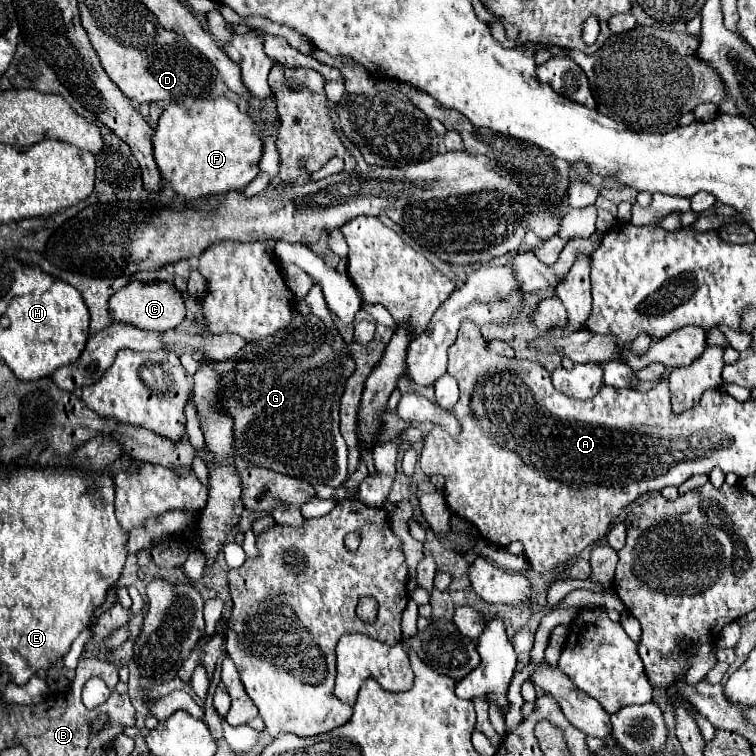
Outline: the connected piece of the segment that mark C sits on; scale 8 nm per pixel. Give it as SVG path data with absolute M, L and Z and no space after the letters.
M131 281L131 285L125 285L123 289L119 289L119 293L115 293L115 297L111 297L109 313L117 323L129 323L143 331L165 333L169 329L175 329L185 319L185 305L181 293L171 283Z

